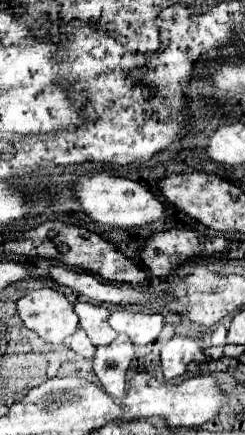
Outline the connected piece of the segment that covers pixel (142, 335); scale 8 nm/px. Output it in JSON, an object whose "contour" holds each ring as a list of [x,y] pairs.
{"contour":[[[114,311],[110,325],[118,333],[126,333],[134,345],[154,343],[162,331],[162,315],[146,311]]]}

